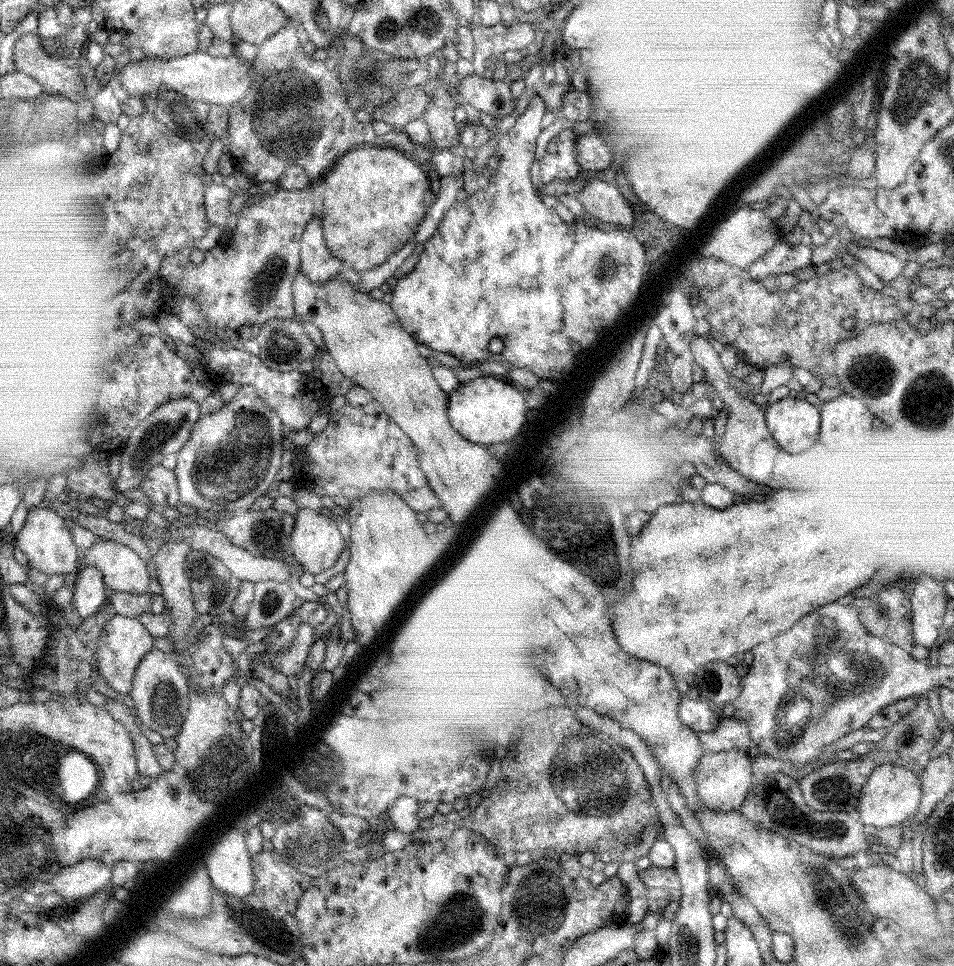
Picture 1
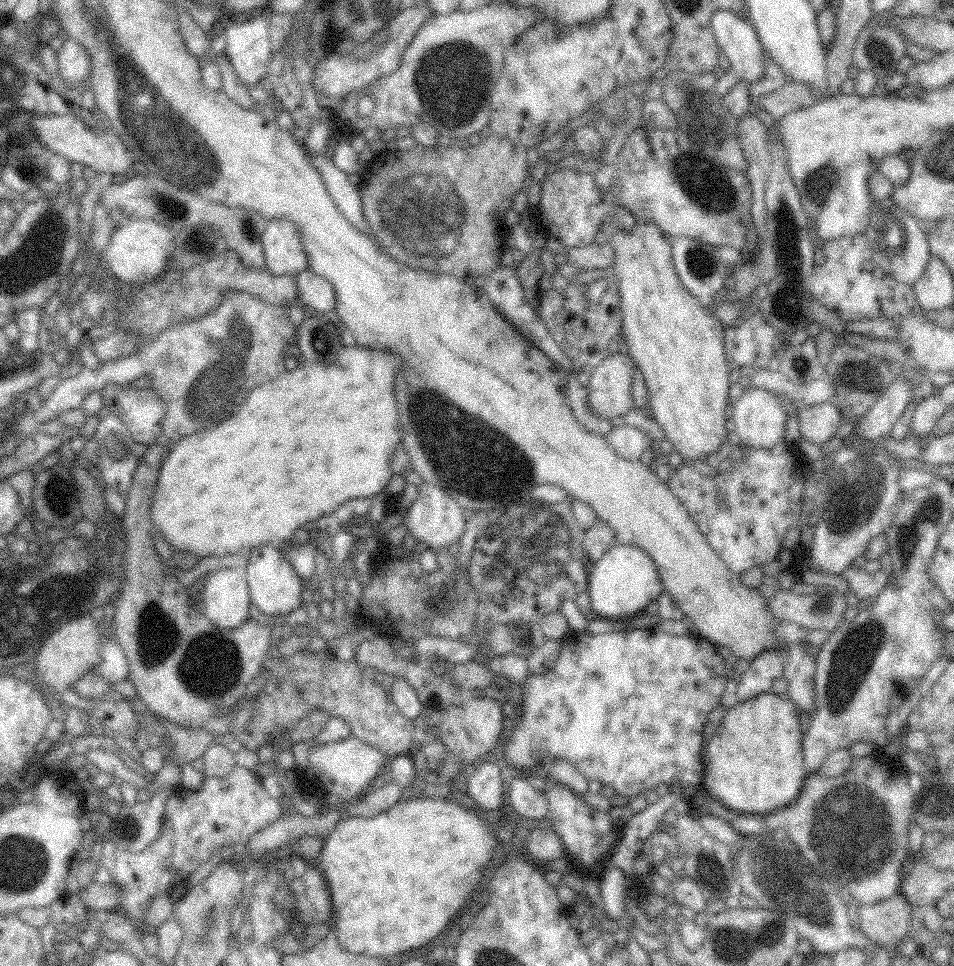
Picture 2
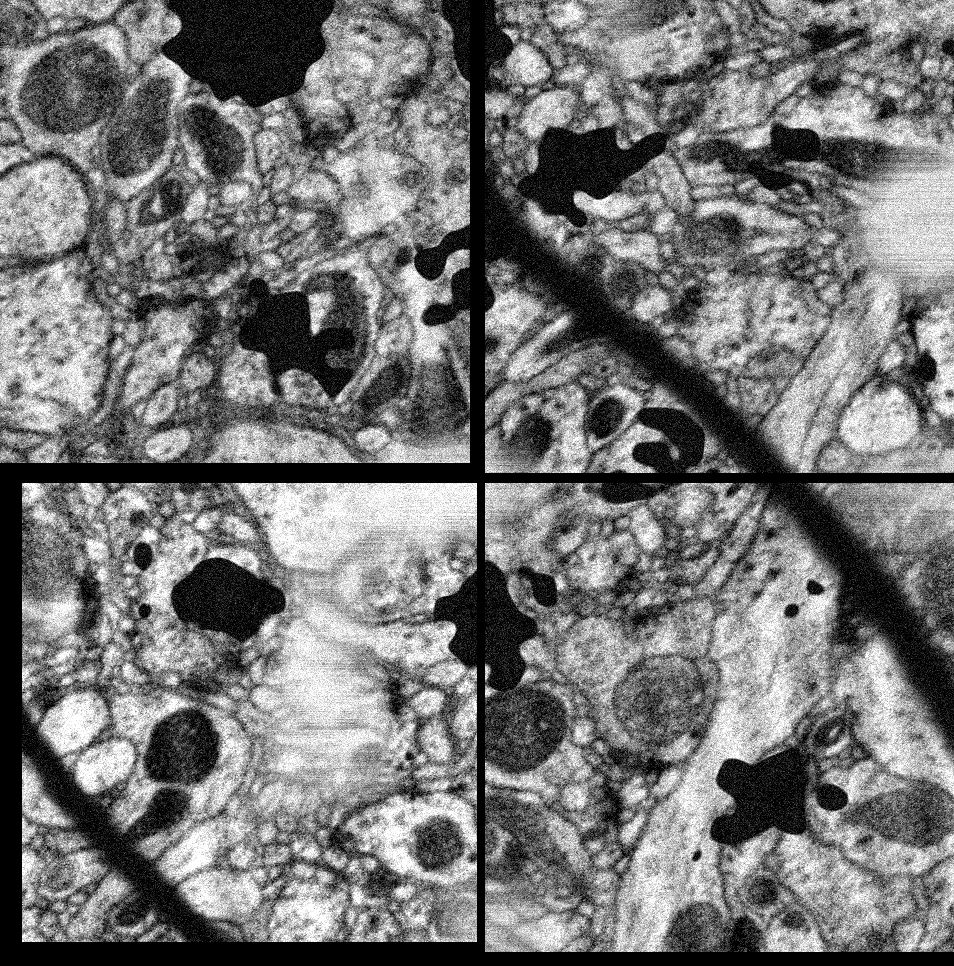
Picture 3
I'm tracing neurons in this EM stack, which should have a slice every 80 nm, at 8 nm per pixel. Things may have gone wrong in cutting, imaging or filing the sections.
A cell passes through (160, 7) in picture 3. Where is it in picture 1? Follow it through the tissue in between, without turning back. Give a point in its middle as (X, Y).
(254, 20)

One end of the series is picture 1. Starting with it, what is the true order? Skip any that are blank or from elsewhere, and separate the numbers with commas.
1, 2, 3

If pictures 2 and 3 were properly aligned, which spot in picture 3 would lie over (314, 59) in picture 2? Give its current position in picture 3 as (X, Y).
(546, 867)

